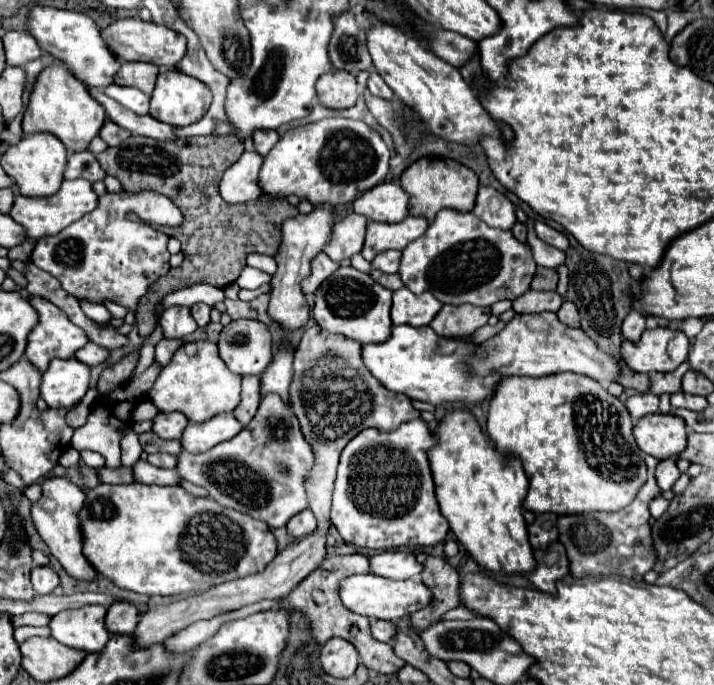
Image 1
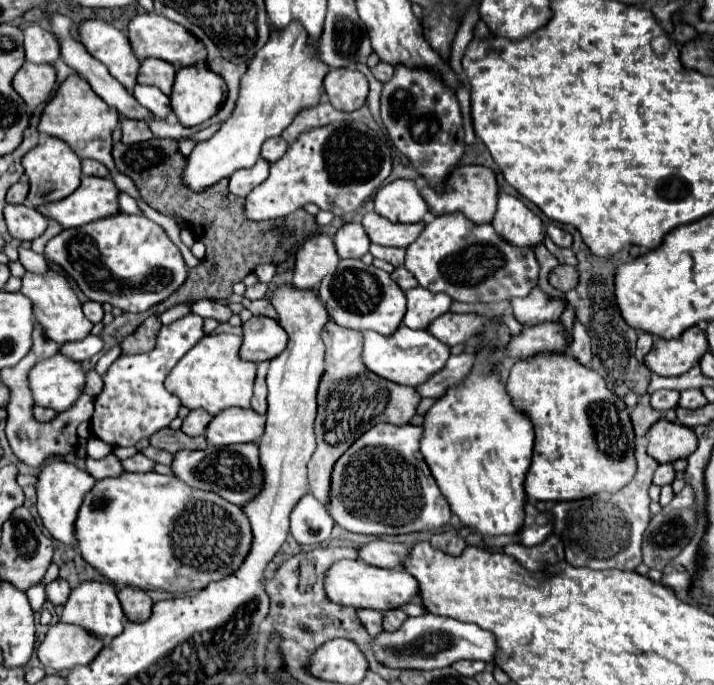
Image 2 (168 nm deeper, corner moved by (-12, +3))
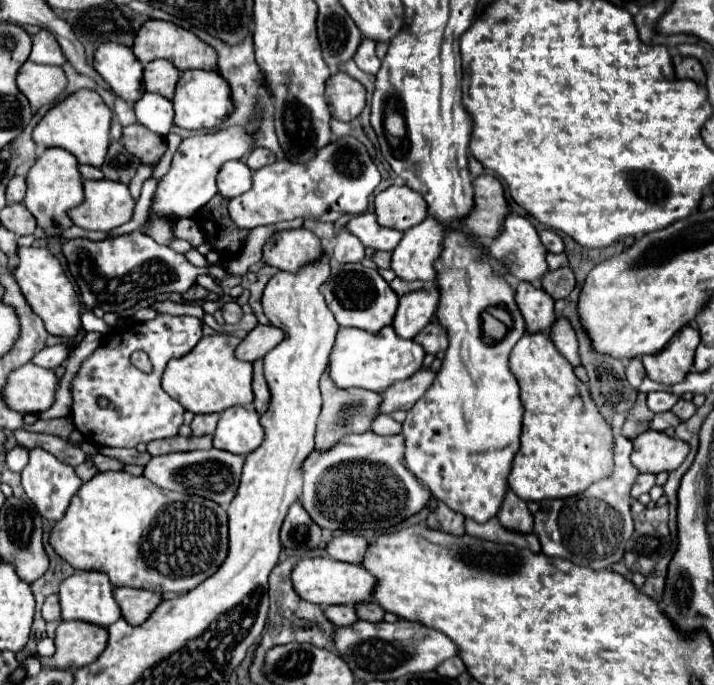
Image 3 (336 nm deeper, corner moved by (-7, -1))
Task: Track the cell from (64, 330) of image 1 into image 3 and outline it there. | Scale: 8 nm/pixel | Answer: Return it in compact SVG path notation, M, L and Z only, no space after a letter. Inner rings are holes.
M17 247L17 261L19 263L13 271L15 281L21 287L31 309L43 319L45 329L57 337L73 337L81 327L81 301L75 293L73 283L65 275L59 259L45 247Z

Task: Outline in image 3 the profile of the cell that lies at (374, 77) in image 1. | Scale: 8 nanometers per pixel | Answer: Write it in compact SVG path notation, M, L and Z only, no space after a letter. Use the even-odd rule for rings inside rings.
M363 37L361 45L359 45L357 51L355 51L353 61L355 61L363 71L375 75L375 73L379 71L379 67L381 67L381 61L379 61L377 55L375 55L375 41Z

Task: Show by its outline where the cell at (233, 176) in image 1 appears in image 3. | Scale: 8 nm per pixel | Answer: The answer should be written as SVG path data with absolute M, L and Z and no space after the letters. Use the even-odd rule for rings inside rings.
M227 161L217 175L217 193L233 199L251 189L251 169L243 161Z

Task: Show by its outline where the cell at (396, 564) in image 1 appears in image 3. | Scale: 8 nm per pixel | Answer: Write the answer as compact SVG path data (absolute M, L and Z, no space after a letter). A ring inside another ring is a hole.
M341 533L337 537L333 537L329 543L327 543L327 555L331 559L337 559L337 561L345 561L345 563L353 563L353 565L359 565L363 561L363 555L367 551L367 541L363 537L357 537L357 535L349 535L349 533Z

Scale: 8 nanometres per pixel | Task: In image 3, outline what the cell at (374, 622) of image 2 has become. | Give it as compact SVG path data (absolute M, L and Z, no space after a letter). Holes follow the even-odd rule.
M331 605L331 607L323 607L325 617L333 623L333 625L351 625L357 621L355 609L351 605Z

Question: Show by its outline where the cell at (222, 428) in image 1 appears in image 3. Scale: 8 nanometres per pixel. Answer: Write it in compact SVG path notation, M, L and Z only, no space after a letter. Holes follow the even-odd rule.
M235 405L221 413L213 435L213 447L235 455L247 455L257 449L263 439L265 431L259 423L259 413L251 407Z

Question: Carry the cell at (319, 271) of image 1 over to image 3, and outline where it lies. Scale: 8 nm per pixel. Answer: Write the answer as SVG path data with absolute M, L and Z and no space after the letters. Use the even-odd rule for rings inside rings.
M305 227L283 229L267 239L263 245L263 263L295 273L305 263L311 263L323 255L321 239Z

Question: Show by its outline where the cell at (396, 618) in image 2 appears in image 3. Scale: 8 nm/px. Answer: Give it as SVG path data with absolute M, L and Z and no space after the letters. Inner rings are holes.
M371 601L357 603L355 611L357 611L357 617L365 619L365 621L381 621L385 615L385 611L377 603L371 603Z

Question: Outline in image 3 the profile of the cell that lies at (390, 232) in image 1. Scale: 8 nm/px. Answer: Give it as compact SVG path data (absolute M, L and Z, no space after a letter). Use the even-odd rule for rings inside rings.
M361 213L349 219L349 223L345 225L345 229L349 233L353 233L355 237L359 237L359 241L365 247L377 249L377 251L393 251L399 243L399 239L403 237L403 233L399 231L391 231L387 227L381 227L377 223L375 213Z

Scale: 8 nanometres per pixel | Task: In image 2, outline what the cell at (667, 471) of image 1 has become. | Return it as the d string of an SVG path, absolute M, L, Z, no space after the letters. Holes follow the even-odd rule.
M664 463L664 465L658 465L656 473L654 473L654 483L656 485L672 485L676 477L676 471L674 471L674 465L672 463Z

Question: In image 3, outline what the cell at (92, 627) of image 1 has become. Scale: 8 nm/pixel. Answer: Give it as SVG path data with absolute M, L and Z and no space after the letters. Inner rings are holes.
M77 571L71 577L67 577L59 585L59 601L61 601L61 611L65 621L77 619L77 621L109 627L121 617L117 601L113 599L113 585L109 583L109 577L101 571Z

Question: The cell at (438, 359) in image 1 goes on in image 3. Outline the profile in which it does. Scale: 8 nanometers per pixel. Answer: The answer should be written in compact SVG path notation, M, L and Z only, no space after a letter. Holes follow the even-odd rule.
M341 327L329 357L329 377L339 389L361 387L375 393L383 393L391 383L411 377L421 369L425 351L415 341L399 339L393 327L383 327L377 333L369 333L355 327Z

